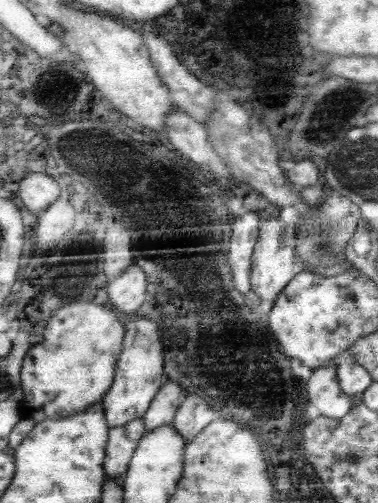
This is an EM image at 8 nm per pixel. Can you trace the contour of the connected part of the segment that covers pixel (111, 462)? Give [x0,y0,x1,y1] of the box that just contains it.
[103,417,147,481]

